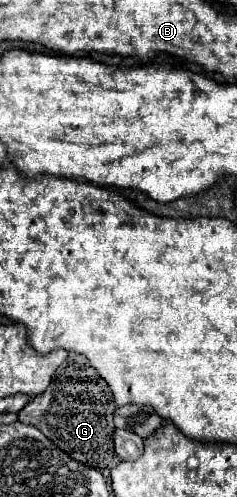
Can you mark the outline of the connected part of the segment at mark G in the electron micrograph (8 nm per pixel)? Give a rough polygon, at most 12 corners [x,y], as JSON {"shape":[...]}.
{"shape":[[82,354],[20,410],[84,466],[114,458],[114,396]]}

